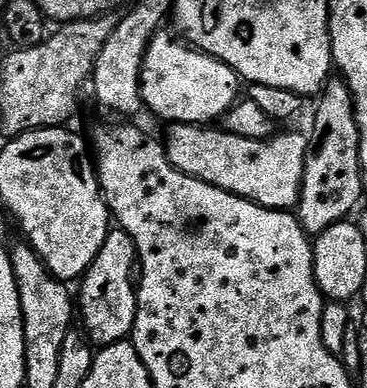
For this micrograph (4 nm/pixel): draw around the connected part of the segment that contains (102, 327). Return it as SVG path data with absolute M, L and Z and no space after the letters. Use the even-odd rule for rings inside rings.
M112 228L101 251L97 251L97 259L93 259L93 263L83 274L78 286L79 293L77 289L77 313L81 321L83 317L81 325L91 338L92 346L112 345L130 338L137 315L137 289L133 284L136 273L137 254L133 239L129 239L129 235L123 229Z

